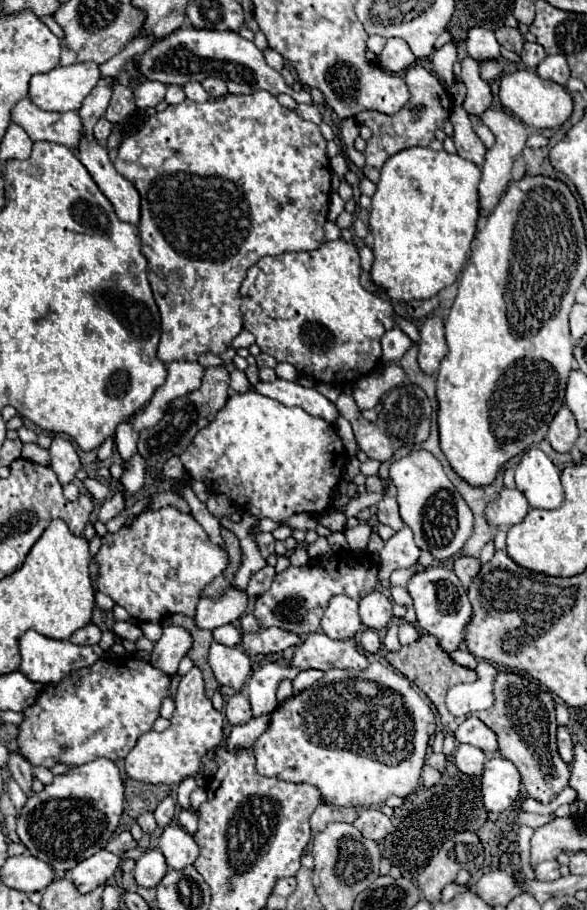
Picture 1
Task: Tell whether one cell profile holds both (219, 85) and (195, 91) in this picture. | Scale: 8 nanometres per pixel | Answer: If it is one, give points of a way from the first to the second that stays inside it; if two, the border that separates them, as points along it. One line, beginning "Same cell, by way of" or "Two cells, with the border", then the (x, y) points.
Two cells, with the border (201, 83), (201, 86), (203, 86), (203, 88), (205, 88), (205, 90), (209, 92), (209, 94), (219, 97)

